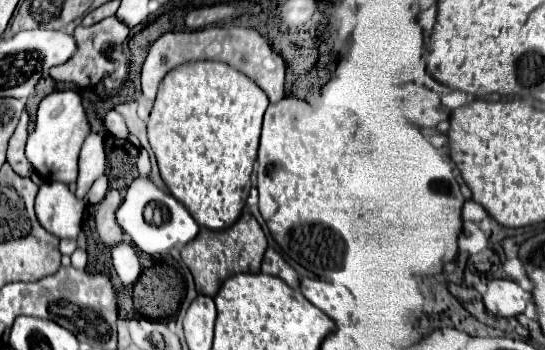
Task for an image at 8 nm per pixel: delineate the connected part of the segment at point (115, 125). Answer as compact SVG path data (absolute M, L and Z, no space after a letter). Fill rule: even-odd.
M115 110L107 112L107 116L103 118L103 122L105 122L109 134L113 134L115 138L127 138L127 134L129 134L129 132L127 132L127 126L125 126L123 118L121 118Z

